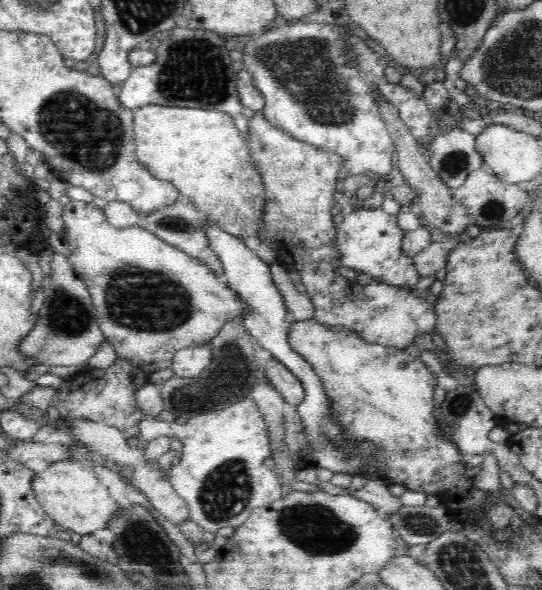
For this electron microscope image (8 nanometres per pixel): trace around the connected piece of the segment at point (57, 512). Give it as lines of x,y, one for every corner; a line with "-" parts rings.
57,461
41,472
34,472
32,489
42,510
58,525
81,535
106,528
108,521
122,508
111,497
108,487
100,482
94,470
78,461

